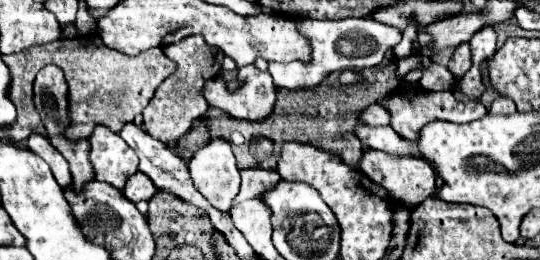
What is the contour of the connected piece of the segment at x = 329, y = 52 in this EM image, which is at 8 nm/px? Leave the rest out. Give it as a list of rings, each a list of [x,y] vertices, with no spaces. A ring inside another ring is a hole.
[[[345,18],[337,22],[329,20],[297,20],[297,28],[311,40],[313,60],[309,64],[291,62],[287,66],[269,62],[267,72],[273,76],[277,88],[297,90],[297,88],[313,88],[317,86],[329,72],[337,70],[365,70],[375,68],[383,62],[387,50],[393,50],[401,42],[401,32],[397,28],[381,24],[373,18]]]

